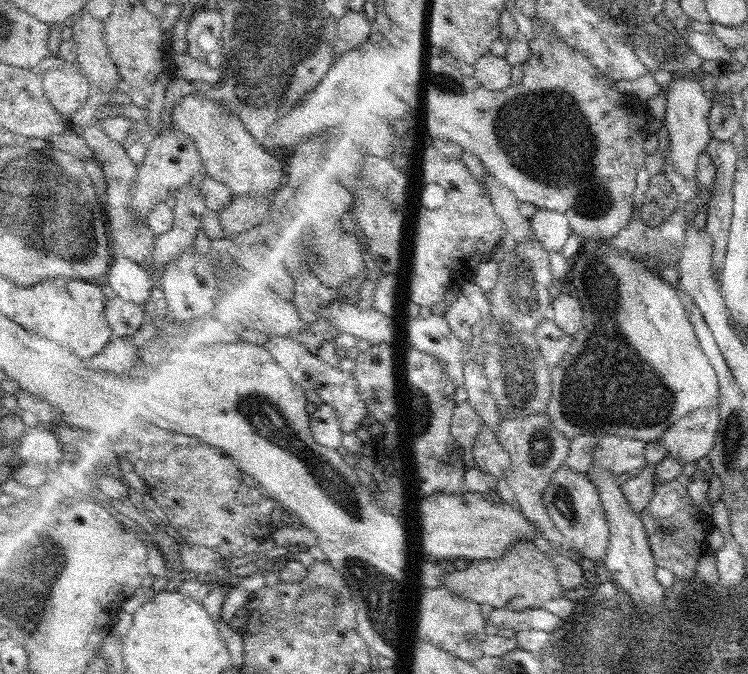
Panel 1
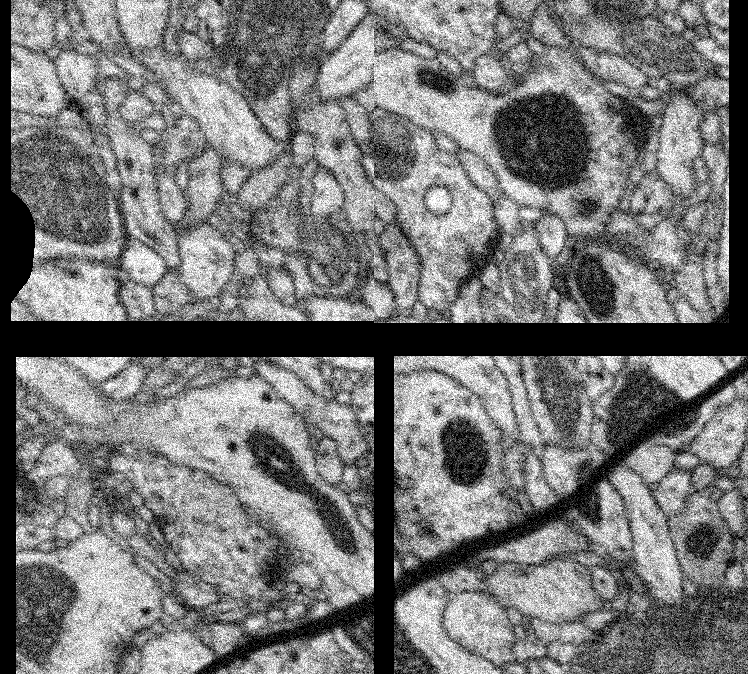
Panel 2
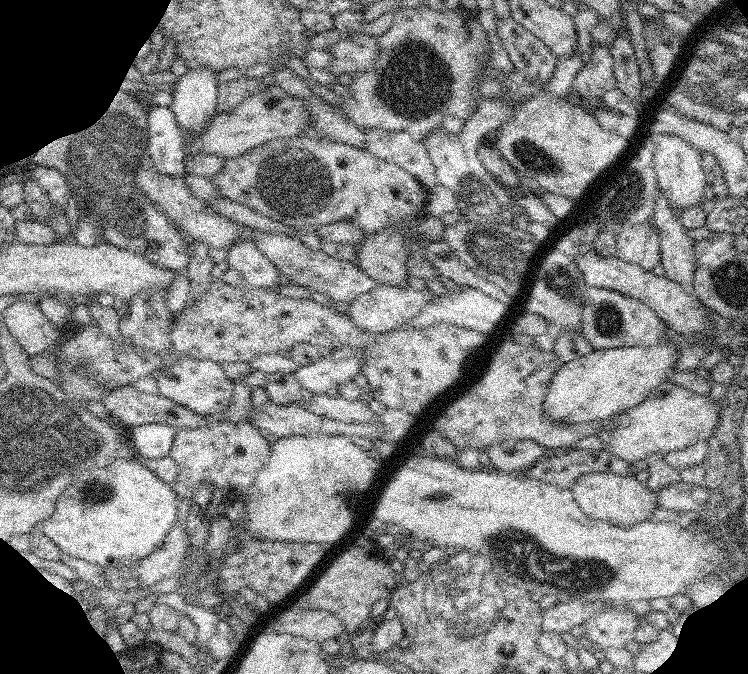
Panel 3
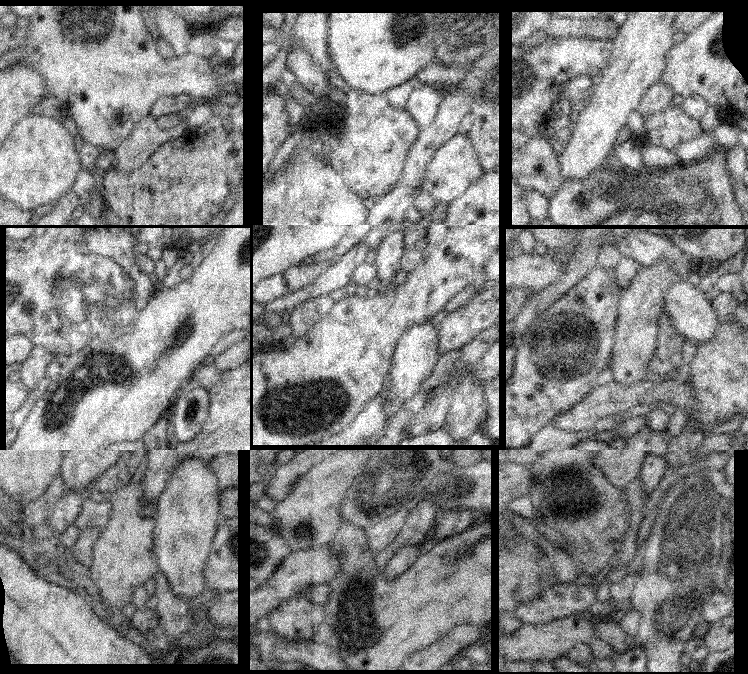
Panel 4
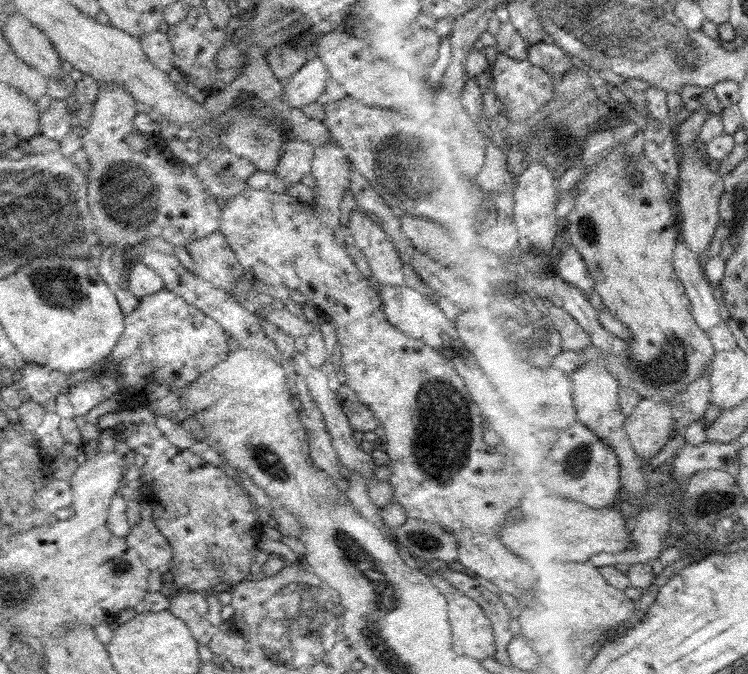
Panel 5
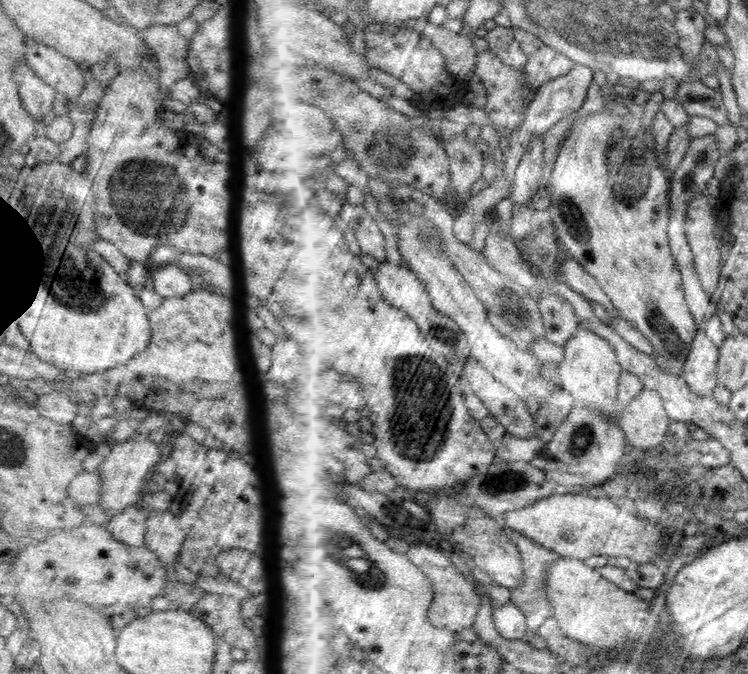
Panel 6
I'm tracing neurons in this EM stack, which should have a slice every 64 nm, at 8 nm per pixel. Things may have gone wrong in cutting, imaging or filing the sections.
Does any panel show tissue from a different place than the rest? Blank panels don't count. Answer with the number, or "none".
none

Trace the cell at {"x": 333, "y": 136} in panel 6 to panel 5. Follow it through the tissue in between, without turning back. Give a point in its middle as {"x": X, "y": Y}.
{"x": 333, "y": 167}

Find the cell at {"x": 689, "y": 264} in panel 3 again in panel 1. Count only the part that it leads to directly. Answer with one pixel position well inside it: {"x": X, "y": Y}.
{"x": 639, "y": 490}

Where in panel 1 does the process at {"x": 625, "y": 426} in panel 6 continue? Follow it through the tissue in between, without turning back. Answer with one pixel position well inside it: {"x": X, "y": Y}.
{"x": 623, "y": 456}

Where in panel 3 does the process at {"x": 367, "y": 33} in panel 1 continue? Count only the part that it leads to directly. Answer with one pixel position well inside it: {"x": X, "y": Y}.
{"x": 167, "y": 142}

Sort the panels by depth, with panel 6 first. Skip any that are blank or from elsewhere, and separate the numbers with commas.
6, 5, 4, 3, 2, 1

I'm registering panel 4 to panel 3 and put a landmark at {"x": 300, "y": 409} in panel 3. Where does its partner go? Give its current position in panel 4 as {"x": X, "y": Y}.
{"x": 369, "y": 225}

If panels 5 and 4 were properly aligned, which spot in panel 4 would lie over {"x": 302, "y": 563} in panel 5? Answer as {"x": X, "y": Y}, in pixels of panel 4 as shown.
{"x": 156, "y": 293}

